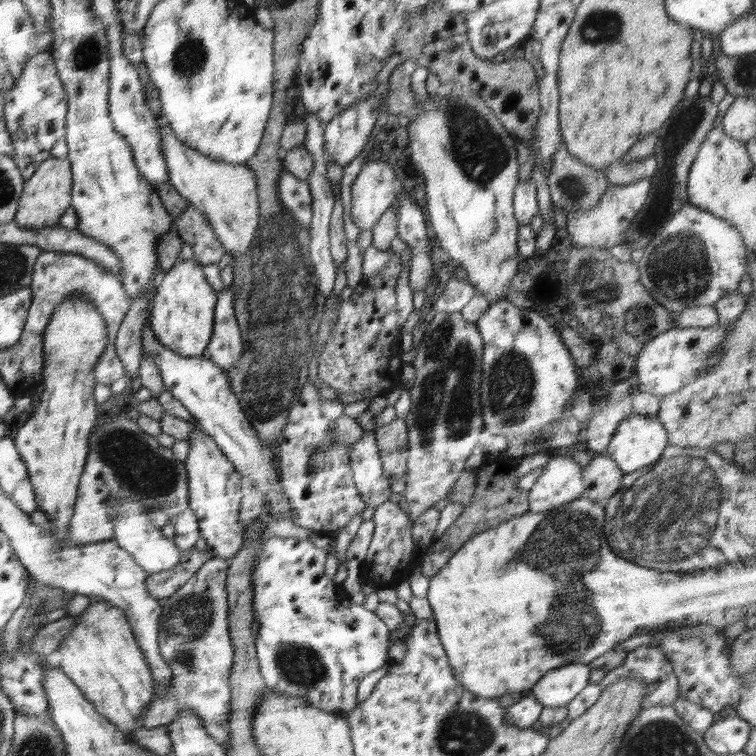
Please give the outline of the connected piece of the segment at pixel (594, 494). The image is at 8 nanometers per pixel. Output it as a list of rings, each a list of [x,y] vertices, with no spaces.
[[[595,455],[582,470],[582,480],[585,486],[582,496],[606,506],[608,499],[620,489],[624,474],[616,462],[608,455]]]

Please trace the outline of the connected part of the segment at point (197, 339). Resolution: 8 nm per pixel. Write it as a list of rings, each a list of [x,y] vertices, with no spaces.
[[[194,258],[178,259],[158,282],[148,324],[152,327],[156,338],[172,352],[183,357],[202,357],[206,355],[212,338],[216,303],[217,291],[204,278],[202,265]]]

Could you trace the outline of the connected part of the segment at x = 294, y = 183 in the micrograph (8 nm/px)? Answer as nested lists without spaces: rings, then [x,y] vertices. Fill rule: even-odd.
[[[282,170],[278,178],[279,198],[284,208],[290,210],[300,225],[309,227],[312,222],[313,206],[308,180],[296,178]]]

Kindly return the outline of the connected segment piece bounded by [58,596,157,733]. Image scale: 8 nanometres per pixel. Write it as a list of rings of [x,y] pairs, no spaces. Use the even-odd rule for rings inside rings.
[[[92,596],[92,604],[76,619],[76,626],[58,646],[62,655],[60,670],[119,731],[127,733],[143,728],[140,716],[150,702],[157,700],[154,698],[154,678],[124,611],[102,597]]]

